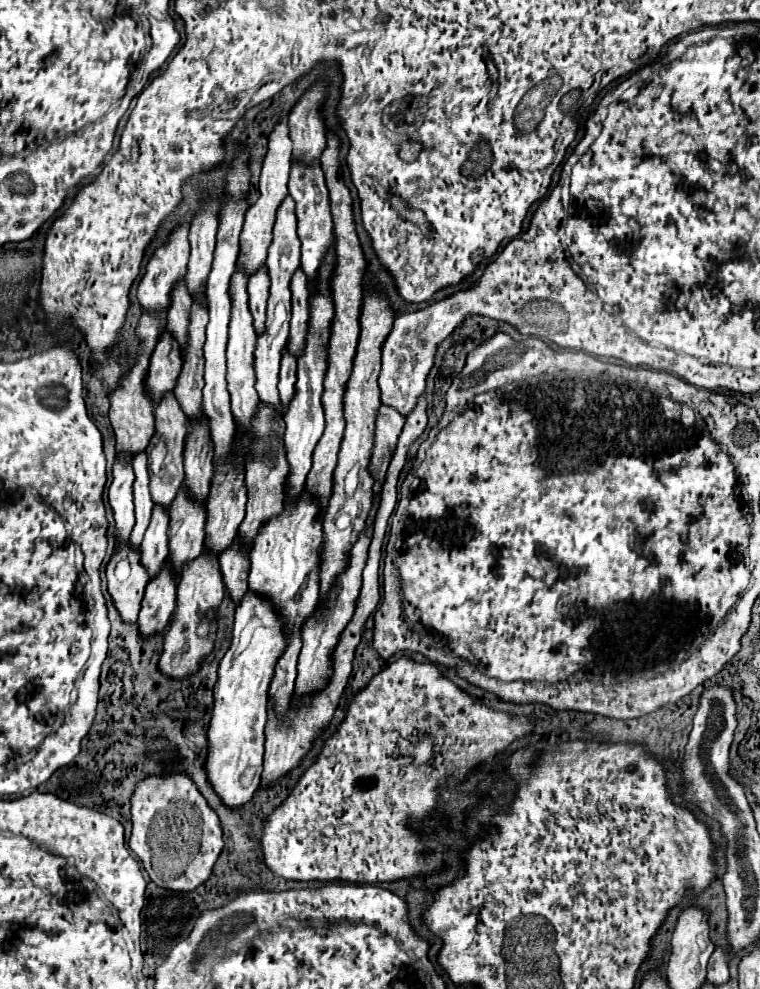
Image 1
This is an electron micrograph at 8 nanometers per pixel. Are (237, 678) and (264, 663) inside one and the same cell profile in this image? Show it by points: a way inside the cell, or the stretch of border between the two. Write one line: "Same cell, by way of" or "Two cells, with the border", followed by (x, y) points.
Same cell, by way of (240, 659), (262, 660)

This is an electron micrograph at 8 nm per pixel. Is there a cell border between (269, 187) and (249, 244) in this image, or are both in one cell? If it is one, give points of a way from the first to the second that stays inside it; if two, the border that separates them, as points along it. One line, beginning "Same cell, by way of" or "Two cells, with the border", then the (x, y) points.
Same cell, by way of (259, 215)

